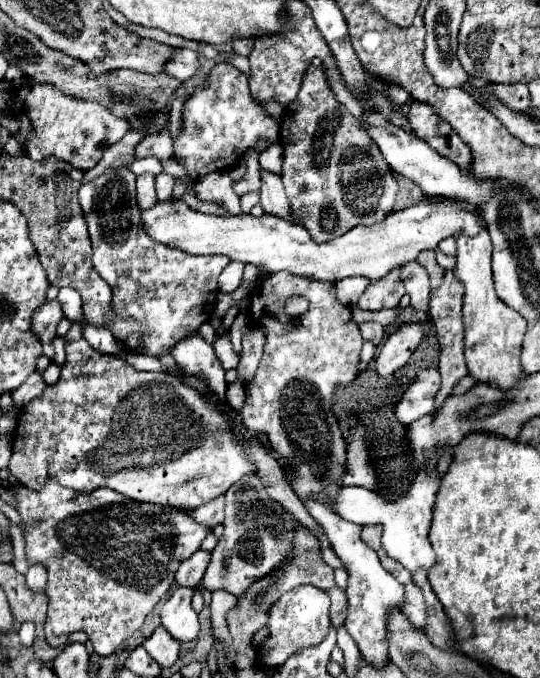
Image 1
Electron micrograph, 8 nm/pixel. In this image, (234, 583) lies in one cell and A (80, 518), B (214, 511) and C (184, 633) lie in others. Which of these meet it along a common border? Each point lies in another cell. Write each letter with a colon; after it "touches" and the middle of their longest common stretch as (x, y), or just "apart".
A: touches (182, 561)
B: touches (223, 509)
C: touches (186, 586)

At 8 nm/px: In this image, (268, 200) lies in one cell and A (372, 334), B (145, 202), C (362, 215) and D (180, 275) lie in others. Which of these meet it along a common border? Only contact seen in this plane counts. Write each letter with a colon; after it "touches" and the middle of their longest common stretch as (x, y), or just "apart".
A: apart
B: apart
C: touches (286, 196)
D: apart

